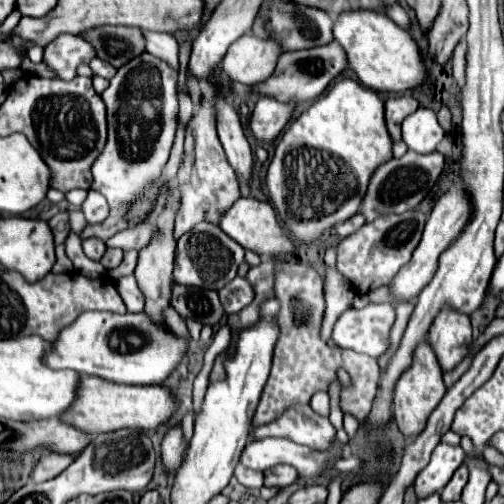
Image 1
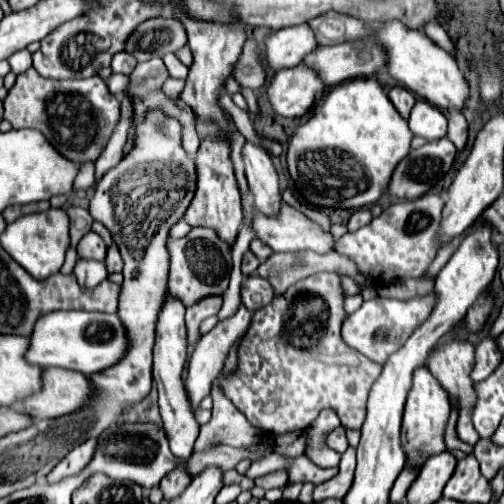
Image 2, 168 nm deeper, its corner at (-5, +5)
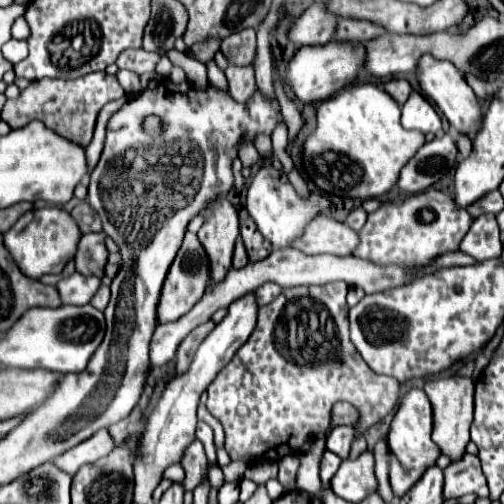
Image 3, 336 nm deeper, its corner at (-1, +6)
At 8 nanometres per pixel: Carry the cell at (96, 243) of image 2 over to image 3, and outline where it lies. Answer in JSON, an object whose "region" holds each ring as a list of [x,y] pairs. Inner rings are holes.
{"region":[[[84,234],[78,242],[78,250],[74,256],[76,270],[84,276],[102,276],[106,266],[108,250],[104,246],[104,234]]]}

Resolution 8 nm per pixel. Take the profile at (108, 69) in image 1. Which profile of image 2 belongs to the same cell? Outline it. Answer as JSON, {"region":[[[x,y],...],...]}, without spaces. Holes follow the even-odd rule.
{"region":[[[116,53],[114,57],[112,57],[112,71],[114,73],[124,73],[124,75],[130,75],[132,71],[134,71],[134,67],[136,67],[136,59],[132,57],[132,55],[128,55],[128,53]]]}

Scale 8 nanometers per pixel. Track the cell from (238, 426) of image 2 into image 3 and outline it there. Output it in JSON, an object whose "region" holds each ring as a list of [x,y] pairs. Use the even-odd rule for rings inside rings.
{"region":[[[194,440],[188,448],[186,448],[186,454],[182,456],[180,460],[184,472],[186,472],[186,478],[182,480],[184,482],[184,490],[194,490],[204,474],[206,474],[206,454],[204,454],[204,446],[200,440]]]}

